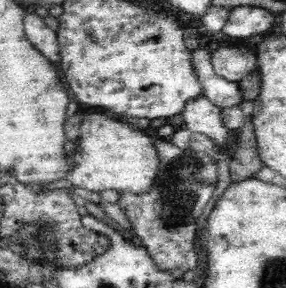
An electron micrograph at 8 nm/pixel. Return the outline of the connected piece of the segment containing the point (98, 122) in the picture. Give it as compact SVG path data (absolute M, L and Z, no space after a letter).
M80 109L77 150L82 155L81 162L63 177L75 187L102 193L109 189L141 192L152 187L158 169L158 154L153 146L153 137L145 135L134 125L124 123L104 113L90 113Z

